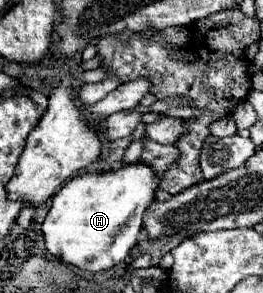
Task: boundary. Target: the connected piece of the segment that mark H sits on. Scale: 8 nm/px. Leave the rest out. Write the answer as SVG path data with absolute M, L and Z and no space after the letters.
M129 164L115 172L107 174L83 174L69 180L51 202L51 208L43 220L43 240L45 248L51 256L87 272L109 270L111 266L123 262L131 248L137 244L137 234L141 232L143 212L155 200L155 190L159 186L159 178L145 164Z

